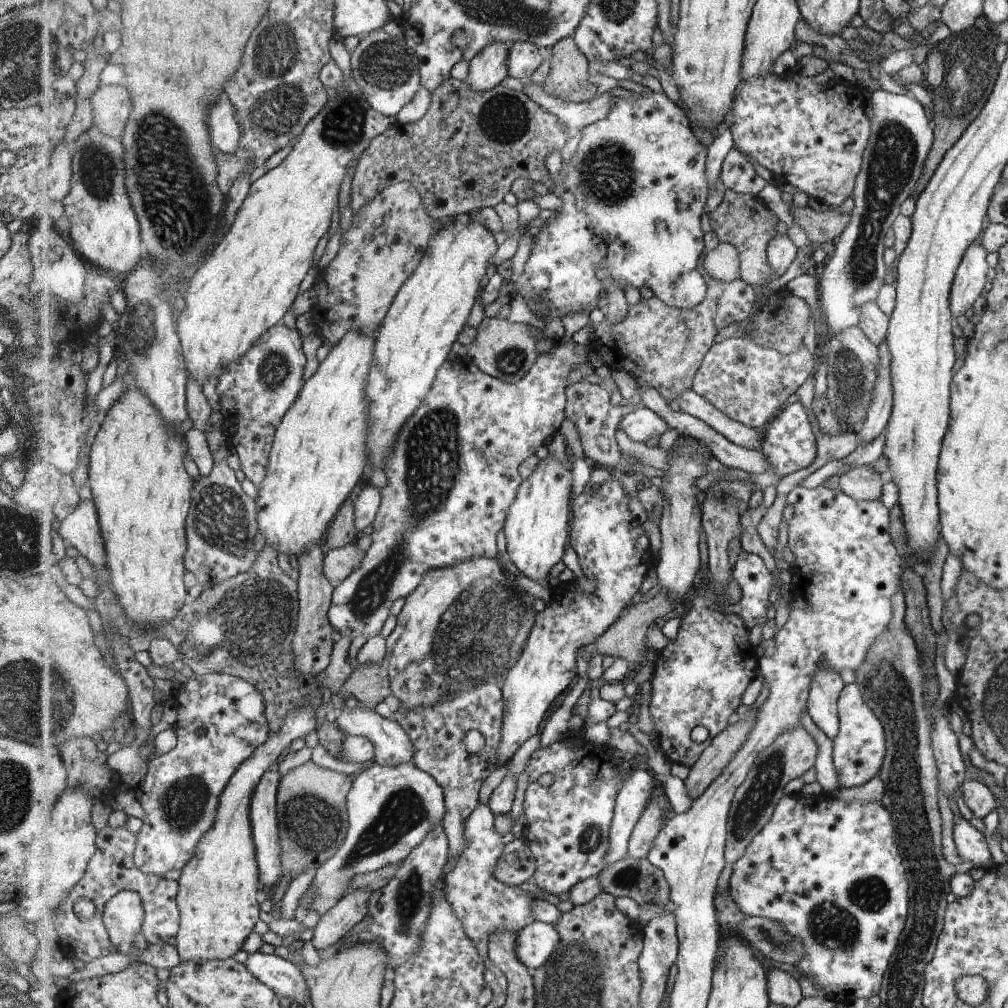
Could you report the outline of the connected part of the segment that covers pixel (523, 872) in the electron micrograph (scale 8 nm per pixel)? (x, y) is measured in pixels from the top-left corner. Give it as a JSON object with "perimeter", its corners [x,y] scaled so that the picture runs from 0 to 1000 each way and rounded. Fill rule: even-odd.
{"perimeter":[[[521,831],[510,832],[502,837],[499,849],[493,855],[492,870],[499,877],[517,879],[529,874],[532,863],[533,853],[525,835]]]}

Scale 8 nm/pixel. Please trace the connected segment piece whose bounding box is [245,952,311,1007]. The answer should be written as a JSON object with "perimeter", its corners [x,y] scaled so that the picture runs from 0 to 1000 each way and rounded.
{"perimeter":[[[253,944],[246,948],[243,956],[251,968],[267,977],[277,988],[292,993],[295,998],[308,990],[308,980],[299,960],[275,946]]]}

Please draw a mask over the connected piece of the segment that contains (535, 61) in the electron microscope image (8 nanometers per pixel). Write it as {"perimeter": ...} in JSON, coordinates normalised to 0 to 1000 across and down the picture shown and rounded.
{"perimeter":[[[513,41],[505,52],[504,72],[509,77],[522,79],[539,63],[541,53],[529,42]]]}

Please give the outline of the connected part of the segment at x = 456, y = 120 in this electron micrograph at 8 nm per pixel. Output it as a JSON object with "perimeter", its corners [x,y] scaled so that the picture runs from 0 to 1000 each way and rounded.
{"perimeter":[[[449,76],[431,87],[427,108],[418,119],[406,123],[395,121],[392,126],[370,138],[367,147],[355,159],[350,175],[347,200],[350,212],[356,212],[383,187],[400,180],[406,180],[406,183],[417,188],[424,210],[434,218],[442,219],[457,212],[467,212],[476,206],[492,205],[500,194],[509,190],[509,183],[513,183],[517,176],[544,182],[546,174],[541,159],[561,145],[566,134],[563,127],[551,113],[533,103],[520,89],[513,90],[495,83],[487,89],[471,91],[462,80],[457,81]]]}

